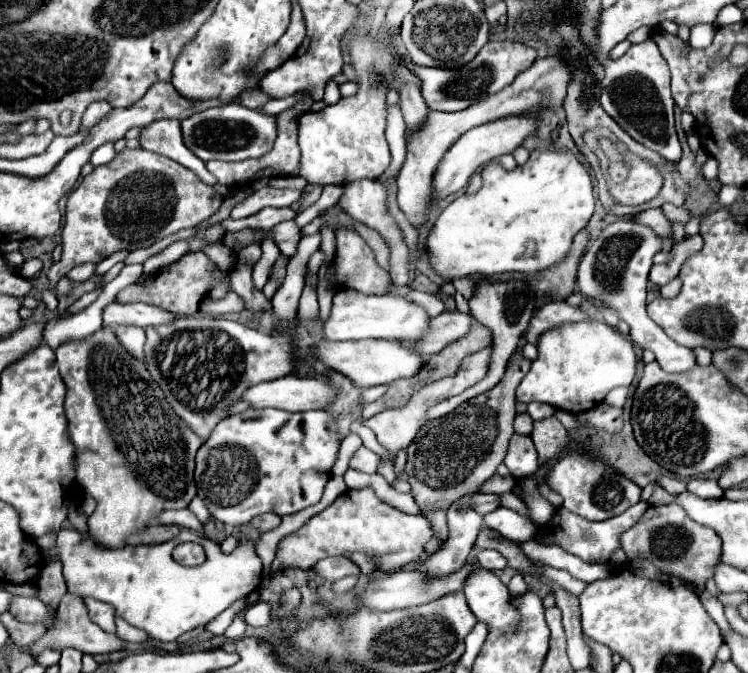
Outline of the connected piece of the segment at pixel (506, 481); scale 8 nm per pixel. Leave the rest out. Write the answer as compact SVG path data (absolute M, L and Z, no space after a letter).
M498 474L492 476L487 480L483 486L480 488L481 493L493 493L493 494L503 494L505 492L512 491L512 488L515 486L516 480L511 475L507 477L502 477Z

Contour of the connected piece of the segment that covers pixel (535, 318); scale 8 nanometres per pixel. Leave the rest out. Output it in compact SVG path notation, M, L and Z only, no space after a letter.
M565 300L549 302L547 306L533 312L531 322L529 322L529 330L527 330L527 342L537 344L539 336L543 332L553 330L553 328L557 328L561 324L583 322L583 320L589 320L589 316L579 306L571 306Z

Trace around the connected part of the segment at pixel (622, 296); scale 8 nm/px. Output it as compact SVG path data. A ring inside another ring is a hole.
M631 218L617 220L609 224L601 236L593 242L579 264L577 290L587 298L597 298L605 302L621 320L631 326L631 340L655 354L655 360L665 372L687 372L695 364L695 354L691 348L673 342L645 312L647 296L647 274L653 266L653 256L663 248L663 238L655 234L649 226L639 224Z

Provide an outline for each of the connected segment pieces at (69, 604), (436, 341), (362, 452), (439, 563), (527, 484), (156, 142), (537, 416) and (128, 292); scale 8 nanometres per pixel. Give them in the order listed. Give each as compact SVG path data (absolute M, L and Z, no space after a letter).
M67 592L61 602L59 602L59 614L57 614L57 620L55 620L55 626L51 626L51 630L45 632L45 636L33 644L33 656L37 656L41 650L45 650L47 646L55 646L59 650L67 648L67 646L73 646L85 654L105 654L105 652L113 652L113 650L123 650L127 646L125 640L121 640L117 634L107 634L105 630L101 630L99 626L95 626L91 620L89 620L89 614L87 614L87 608L85 608L85 602L77 596L77 594L71 594Z
M443 312L433 322L429 322L429 334L421 342L407 342L409 346L417 348L421 354L431 356L443 350L447 344L463 338L471 328L471 314L461 312Z
M359 448L357 454L351 460L351 468L355 470L363 470L363 472L377 472L379 466L379 456L367 448Z
M465 494L459 502L453 502L447 510L447 524L449 524L449 538L443 546L417 570L429 576L447 576L457 572L465 560L477 534L483 528L483 516L473 510L471 504L473 494Z
M523 480L521 486L523 486L523 490L525 490L525 492L523 492L525 504L527 504L529 510L531 510L531 520L533 520L537 526L545 526L545 524L551 520L551 514L555 512L555 508L553 508L545 498L539 496L535 482Z
M155 120L147 124L139 134L141 148L149 152L157 152L161 156L167 156L185 168L193 170L197 178L205 184L215 184L217 180L213 174L203 166L203 160L199 160L185 144L181 136L181 120Z
M531 402L531 406L527 406L527 412L533 420L545 420L545 418L553 416L555 408L547 406L547 404L541 404L541 402Z
M187 252L181 256L181 260L177 260L175 264L163 268L159 274L155 274L153 282L149 286L141 286L141 284L129 284L127 288L123 288L115 302L119 304L127 304L127 302L145 302L145 304L155 304L161 306L165 310L173 310L179 316L193 316L199 310L201 300L207 296L207 292L213 288L215 272L217 264L213 260L209 260L209 256L205 252Z

